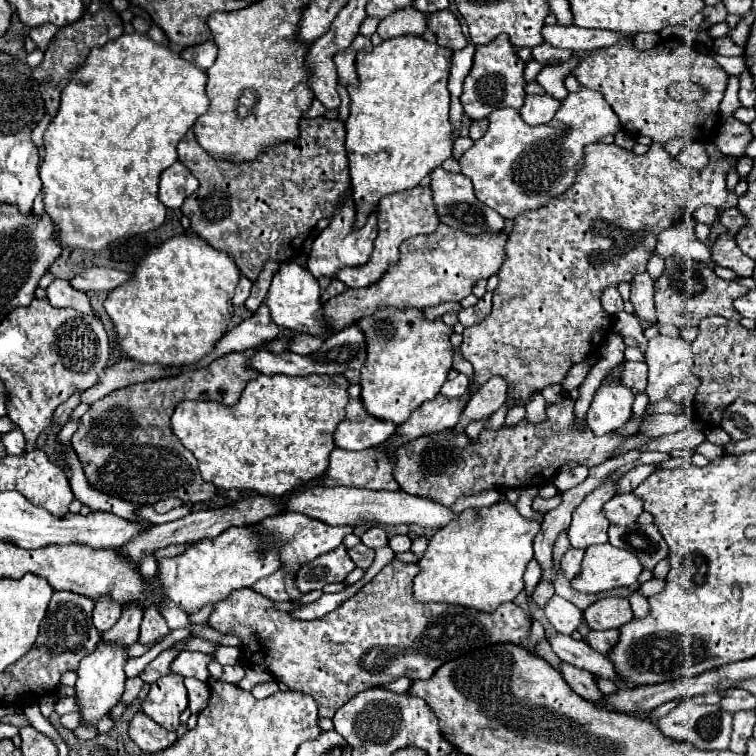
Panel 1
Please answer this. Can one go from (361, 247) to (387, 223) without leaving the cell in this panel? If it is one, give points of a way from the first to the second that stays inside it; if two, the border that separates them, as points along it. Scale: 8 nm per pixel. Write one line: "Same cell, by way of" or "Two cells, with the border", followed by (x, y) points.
Two cells, with the border (336, 278), (340, 270), (344, 268), (358, 268), (358, 266), (363, 266), (370, 259), (374, 249), (374, 240), (377, 236), (377, 213)

